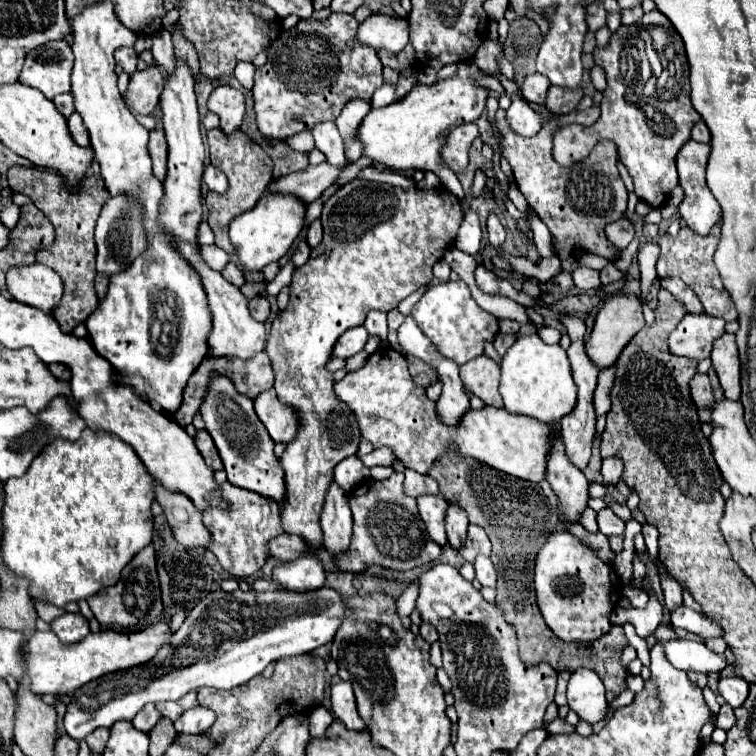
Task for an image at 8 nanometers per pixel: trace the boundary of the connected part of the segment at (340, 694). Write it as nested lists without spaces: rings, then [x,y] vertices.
[[[339,682],[331,686],[331,706],[333,714],[349,728],[349,730],[363,730],[363,720],[355,708],[355,696],[349,682]]]

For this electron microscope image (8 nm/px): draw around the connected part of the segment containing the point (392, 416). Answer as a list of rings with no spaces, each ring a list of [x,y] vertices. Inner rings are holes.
[[[379,348],[377,352],[373,352],[363,368],[349,372],[341,382],[335,384],[335,394],[349,404],[355,416],[359,416],[359,428],[363,438],[369,440],[373,448],[391,448],[397,460],[403,462],[405,468],[427,474],[443,454],[455,450],[455,454],[463,458],[475,458],[495,470],[501,470],[511,476],[519,476],[529,482],[541,482],[545,478],[543,460],[547,458],[547,444],[543,444],[543,436],[547,436],[547,424],[537,420],[527,420],[525,416],[511,416],[505,408],[483,406],[481,410],[469,408],[457,426],[447,426],[439,420],[437,402],[429,400],[425,388],[413,380],[407,358],[393,348],[387,350]]]

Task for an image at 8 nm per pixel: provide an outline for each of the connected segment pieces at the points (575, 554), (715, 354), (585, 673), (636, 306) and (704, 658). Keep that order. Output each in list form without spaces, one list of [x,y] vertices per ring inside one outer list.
[[[555,530],[545,540],[543,548],[539,550],[535,558],[535,594],[537,594],[537,606],[545,618],[545,624],[553,630],[553,634],[565,642],[591,642],[601,638],[611,628],[611,612],[617,606],[617,600],[621,598],[621,580],[615,574],[613,566],[599,558],[597,550],[589,544],[583,544],[579,538],[575,538],[567,530]]]
[[[723,334],[719,340],[713,344],[711,352],[713,368],[719,376],[719,382],[725,390],[725,398],[729,400],[739,400],[739,350],[735,342],[735,334]]]
[[[579,668],[573,672],[567,688],[567,700],[569,708],[589,724],[599,722],[605,716],[607,710],[605,686],[601,678],[589,668]]]
[[[613,296],[605,302],[605,306],[599,310],[597,318],[595,318],[595,326],[593,332],[585,344],[585,352],[589,356],[589,360],[599,368],[611,368],[619,356],[619,352],[625,348],[625,344],[645,326],[643,320],[643,312],[641,312],[641,302],[637,300],[637,296]]]
[[[673,638],[663,644],[667,660],[679,670],[695,672],[719,672],[725,668],[725,656],[713,654],[703,640],[697,638]]]

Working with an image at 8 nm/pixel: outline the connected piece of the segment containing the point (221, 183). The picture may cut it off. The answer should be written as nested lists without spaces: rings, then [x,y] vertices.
[[[207,166],[205,174],[203,174],[203,180],[209,186],[209,190],[213,190],[213,192],[223,194],[227,190],[227,176],[223,176],[223,172],[219,172],[219,168],[215,170],[213,166]]]

